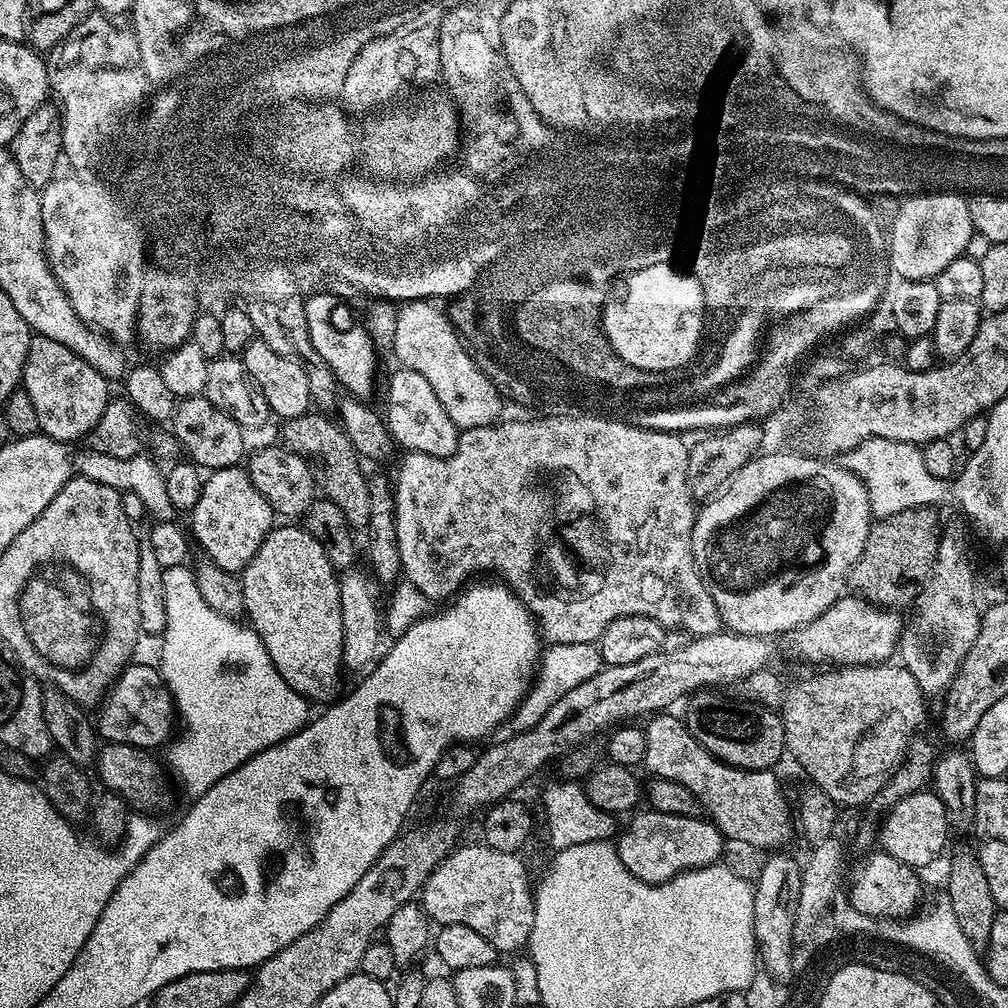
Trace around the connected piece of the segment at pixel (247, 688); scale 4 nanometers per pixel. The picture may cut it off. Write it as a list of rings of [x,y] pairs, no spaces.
[[[175,519],[153,523],[146,542],[164,569],[162,582],[166,582],[166,626],[159,641],[158,667],[172,691],[182,728],[184,724],[184,733],[167,745],[168,764],[184,783],[185,794],[195,798],[251,756],[299,732],[309,723],[310,704],[278,674],[251,626],[240,625],[231,615],[218,614],[202,598],[195,571],[180,564],[188,556],[190,536],[176,523]]]

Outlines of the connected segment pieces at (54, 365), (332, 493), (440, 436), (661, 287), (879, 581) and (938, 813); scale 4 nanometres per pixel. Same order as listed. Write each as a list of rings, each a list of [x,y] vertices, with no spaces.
[[[33,335],[28,351],[28,360],[24,363],[22,377],[23,391],[27,392],[34,410],[44,408],[44,416],[52,420],[49,429],[58,424],[80,424],[80,433],[87,437],[84,428],[90,432],[104,418],[104,411],[110,399],[109,381],[90,362],[86,362],[74,350],[54,338]]]
[[[309,410],[303,416],[283,421],[283,447],[298,454],[310,466],[316,487],[342,514],[354,530],[367,529],[370,522],[370,491],[367,490],[368,476],[360,469],[361,457],[356,455],[348,435],[335,419],[327,420],[319,411]]]
[[[400,366],[397,369],[397,372],[388,380],[388,416],[386,412],[386,423],[388,431],[392,433],[393,441],[399,447],[401,444],[401,449],[410,452],[421,452],[431,456],[454,454],[454,450],[458,446],[460,432],[456,423],[450,418],[450,414],[446,414],[446,406],[442,406],[442,402],[438,402],[438,394],[434,394],[430,382],[426,382],[426,378],[422,378],[422,374],[418,374],[409,368]]]
[[[689,274],[684,284],[631,284],[623,281],[624,297],[602,308],[602,336],[607,344],[630,366],[647,372],[675,373],[696,356],[700,339],[704,336],[704,310],[706,301],[704,288],[695,275]]]
[[[905,506],[901,512],[893,512],[891,516],[877,519],[873,523],[870,534],[866,538],[866,546],[862,550],[860,560],[854,562],[850,573],[850,584],[868,603],[889,610],[904,610],[912,606],[919,594],[926,575],[926,566],[931,565],[938,554],[942,520],[929,506]]]
[[[921,790],[902,798],[888,809],[883,820],[878,828],[879,847],[886,855],[917,870],[924,870],[927,864],[934,863],[948,840],[949,813],[942,798],[932,790]]]

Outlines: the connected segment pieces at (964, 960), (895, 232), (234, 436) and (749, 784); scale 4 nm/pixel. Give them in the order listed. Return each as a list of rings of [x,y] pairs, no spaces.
[[[940,898],[933,908],[926,908],[919,914],[897,923],[893,927],[896,929],[890,933],[891,939],[931,958],[945,969],[953,968],[981,996],[982,1001],[992,1003],[996,996],[1000,996],[1000,992],[996,992],[996,983],[990,978],[981,953],[976,952],[974,946],[970,946],[970,942],[966,942],[966,934],[962,934],[962,926],[958,926],[958,918],[954,918],[954,910],[949,906],[947,899]]]
[[[930,192],[918,196],[907,197],[904,204],[891,217],[891,236],[889,238],[889,258],[891,271],[900,280],[935,281],[941,272],[950,266],[958,257],[965,255],[968,243],[972,240],[974,229],[968,210],[968,200],[963,195],[954,192]]]
[[[203,394],[183,397],[177,403],[176,412],[170,421],[170,430],[178,438],[186,456],[188,452],[187,459],[201,469],[235,468],[245,459],[245,429],[238,422],[234,422],[230,414],[218,410],[218,406],[214,406],[214,402],[210,402]]]
[[[656,714],[651,717],[652,720],[649,724],[646,724],[644,733],[646,734],[646,754],[644,755],[643,767],[649,768],[652,771],[653,777],[669,780],[670,782],[678,782],[678,786],[686,786],[686,790],[690,790],[690,794],[694,794],[694,798],[700,803],[701,809],[706,813],[707,819],[716,825],[723,837],[729,841],[737,840],[740,844],[749,844],[752,848],[772,848],[768,850],[780,850],[784,843],[792,836],[792,824],[794,828],[794,812],[788,809],[788,800],[784,797],[784,788],[780,785],[780,780],[775,775],[777,774],[772,770],[765,770],[762,772],[750,772],[747,768],[736,768],[733,764],[723,764],[716,756],[711,756],[702,745],[690,734],[687,723],[683,719],[680,720],[676,716],[668,716],[672,714]]]

